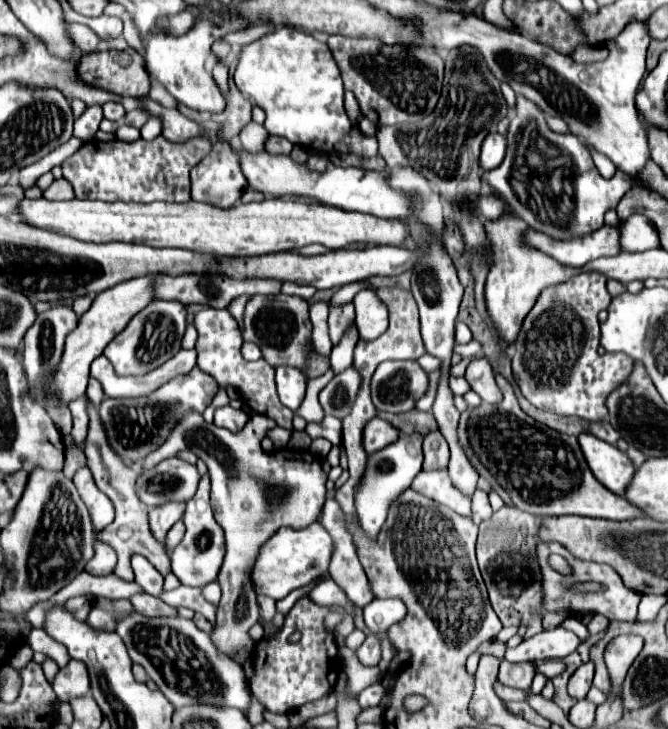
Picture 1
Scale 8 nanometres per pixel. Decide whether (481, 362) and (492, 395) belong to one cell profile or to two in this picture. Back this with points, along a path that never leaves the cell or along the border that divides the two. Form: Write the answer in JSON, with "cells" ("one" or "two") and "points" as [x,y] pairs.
{"cells":"one","points":[[487,377]]}

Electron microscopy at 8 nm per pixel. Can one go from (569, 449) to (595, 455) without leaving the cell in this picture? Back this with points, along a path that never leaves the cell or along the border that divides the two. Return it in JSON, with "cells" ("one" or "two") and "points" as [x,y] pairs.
{"cells":"two","points":[[578,438],[582,453],[594,477],[600,483],[603,483],[606,489],[612,491],[613,494],[624,496]]}

